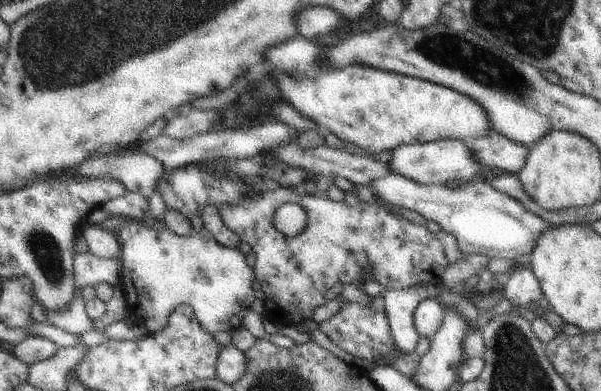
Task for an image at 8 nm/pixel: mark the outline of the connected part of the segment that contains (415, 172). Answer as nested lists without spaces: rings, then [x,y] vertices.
[[[438,140],[425,144],[401,145],[391,153],[391,159],[387,162],[391,175],[403,176],[417,184],[439,186],[455,180],[467,182],[486,174],[481,164],[475,162],[470,147],[465,146],[461,140]]]

